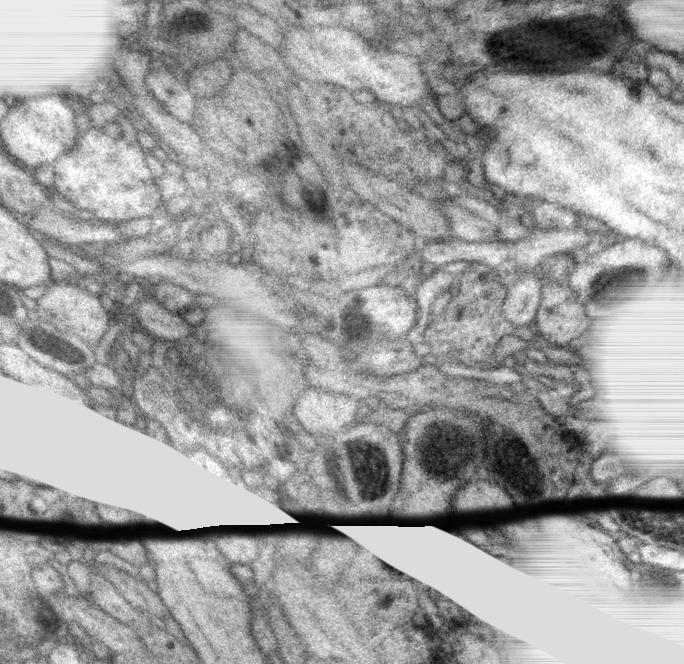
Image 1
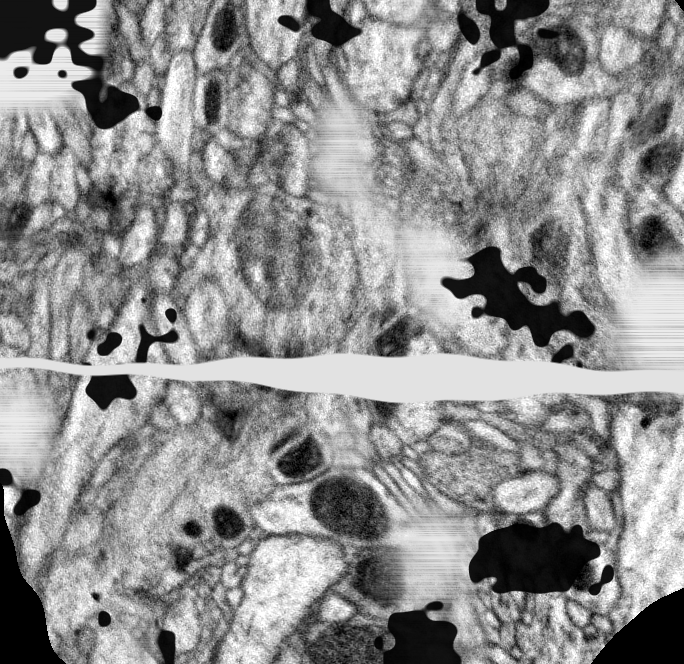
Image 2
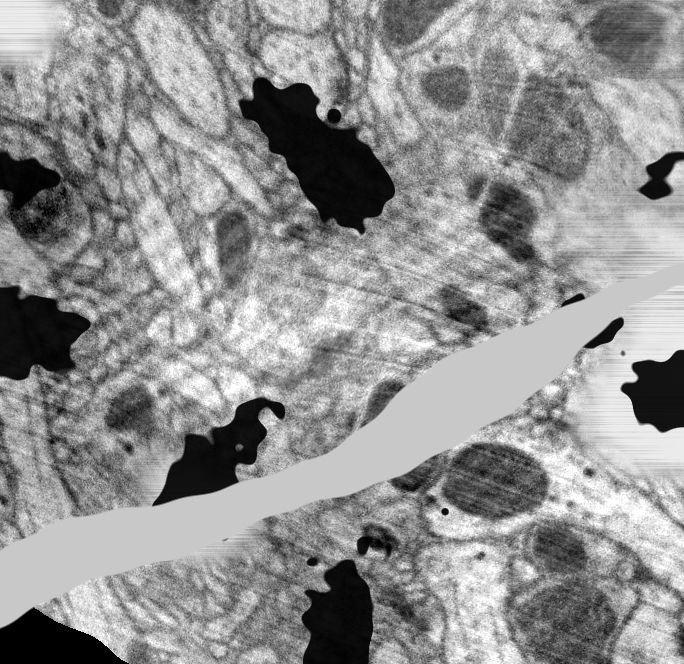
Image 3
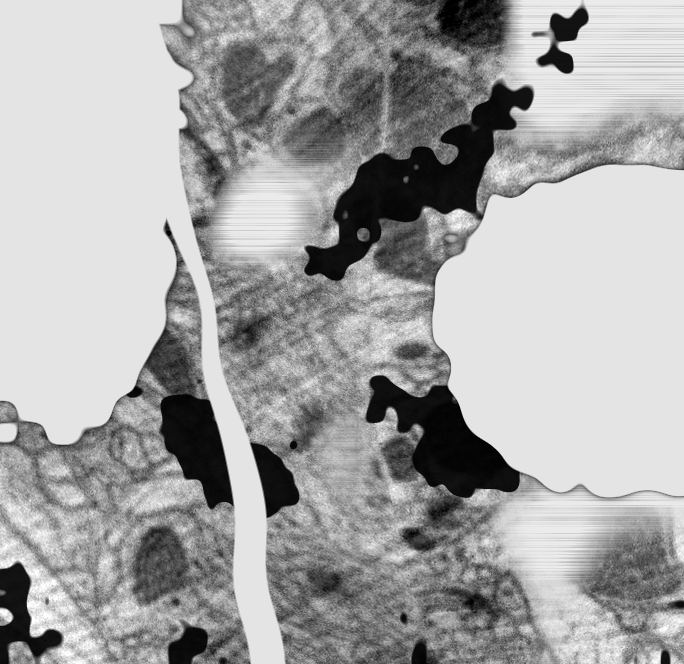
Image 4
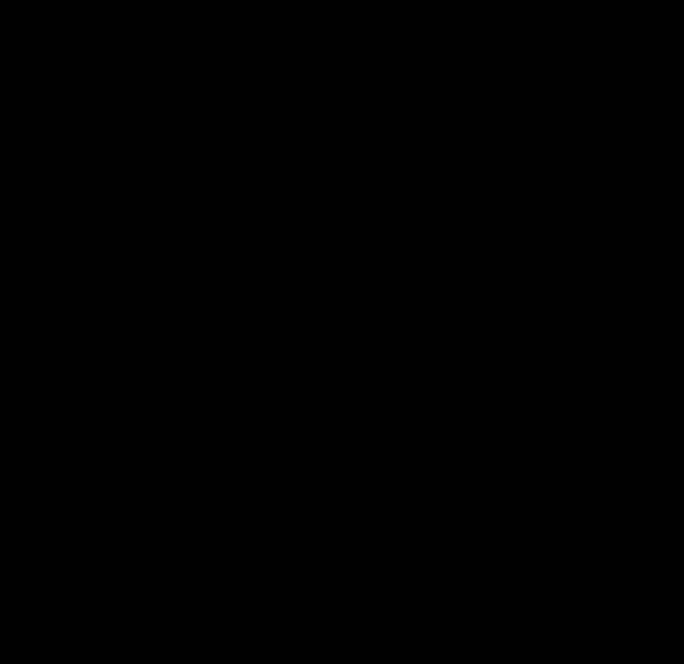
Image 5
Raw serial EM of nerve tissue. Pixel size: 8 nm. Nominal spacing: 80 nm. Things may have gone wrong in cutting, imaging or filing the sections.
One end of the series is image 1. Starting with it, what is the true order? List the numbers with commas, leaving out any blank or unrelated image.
1, 2, 3, 4

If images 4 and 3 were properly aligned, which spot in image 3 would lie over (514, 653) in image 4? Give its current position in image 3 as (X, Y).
(412, 659)

